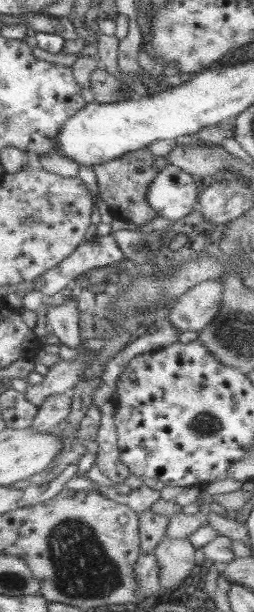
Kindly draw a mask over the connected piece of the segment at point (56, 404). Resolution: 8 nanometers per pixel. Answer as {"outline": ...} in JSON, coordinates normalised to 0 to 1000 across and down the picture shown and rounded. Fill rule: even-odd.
{"outline":[[[264,644],[193,645],[157,663],[126,699],[161,706],[213,704],[232,690],[280,676],[280,647]]]}

